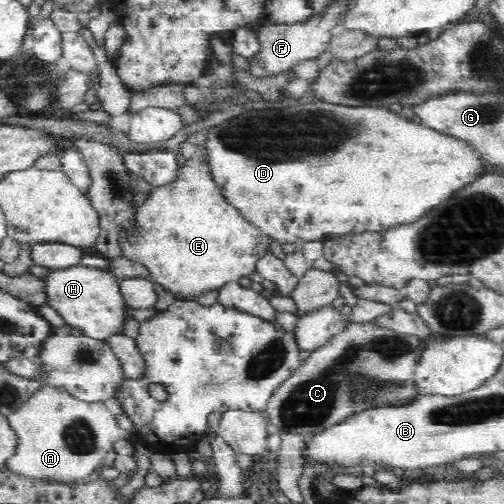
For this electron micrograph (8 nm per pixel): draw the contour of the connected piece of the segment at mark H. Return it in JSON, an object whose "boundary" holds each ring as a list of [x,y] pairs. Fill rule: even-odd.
{"boundary":[[[84,264],[72,268],[50,270],[45,278],[49,305],[63,317],[66,324],[79,328],[83,336],[107,341],[112,336],[124,336],[124,324],[132,309],[124,298],[121,279],[110,271]]]}

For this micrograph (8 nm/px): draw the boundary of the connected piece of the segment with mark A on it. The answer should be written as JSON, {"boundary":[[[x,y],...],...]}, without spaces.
{"boundary":[[[48,384],[42,386],[33,396],[23,403],[18,411],[10,413],[9,423],[17,432],[19,445],[15,455],[7,462],[7,467],[16,474],[37,480],[61,482],[66,484],[81,484],[96,472],[98,466],[104,464],[108,452],[114,450],[114,443],[130,440],[135,431],[120,428],[116,418],[103,403],[86,403],[76,399],[68,390]]]}

